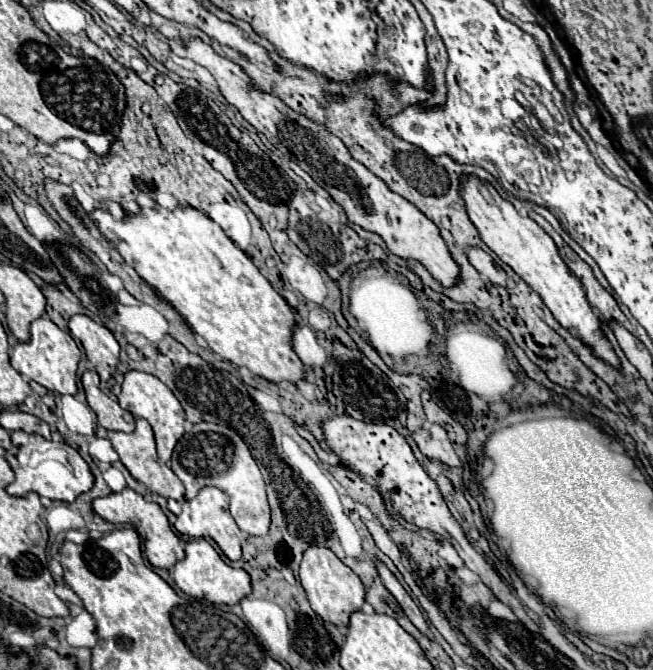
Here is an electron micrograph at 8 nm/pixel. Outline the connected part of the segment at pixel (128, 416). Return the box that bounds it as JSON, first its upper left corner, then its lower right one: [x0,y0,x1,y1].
[81,370,135,432]

